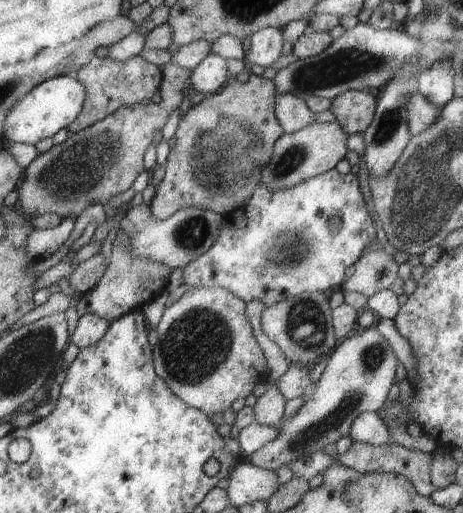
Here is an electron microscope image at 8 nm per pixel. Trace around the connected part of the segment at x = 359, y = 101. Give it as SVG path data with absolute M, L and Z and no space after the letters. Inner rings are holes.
M348 90L332 98L330 101L328 110L335 115L335 121L348 136L352 133L362 133L368 127L377 104L376 93L368 90Z

